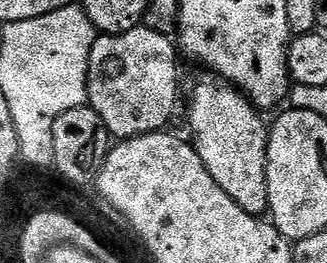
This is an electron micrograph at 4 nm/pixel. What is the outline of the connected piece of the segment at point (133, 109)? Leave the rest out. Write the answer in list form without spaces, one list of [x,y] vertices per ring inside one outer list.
[[[144,24],[122,34],[101,34],[91,48],[89,61],[88,105],[101,117],[114,139],[138,138],[140,134],[155,134],[166,129],[169,117],[177,106],[177,58],[179,50],[168,34],[149,30]]]

